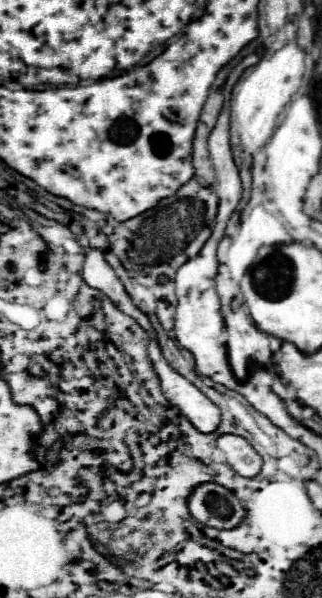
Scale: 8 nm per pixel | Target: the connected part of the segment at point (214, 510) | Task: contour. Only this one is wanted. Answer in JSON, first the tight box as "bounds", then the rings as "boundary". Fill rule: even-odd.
{"bounds":[188,483,246,529],"boundary":[[[204,483],[194,489],[188,499],[188,509],[198,523],[214,529],[236,529],[246,517],[240,499],[216,483]]]}

